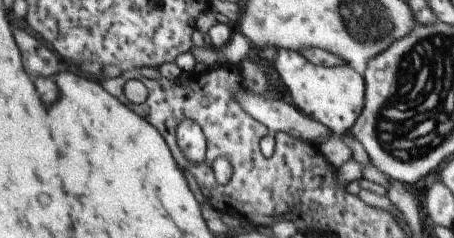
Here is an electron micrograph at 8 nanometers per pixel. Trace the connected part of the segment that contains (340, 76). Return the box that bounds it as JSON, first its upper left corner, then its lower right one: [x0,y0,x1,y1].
[273,48,365,135]

